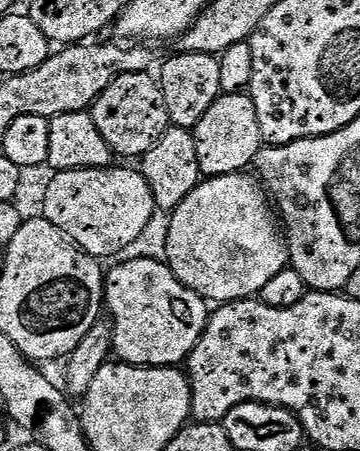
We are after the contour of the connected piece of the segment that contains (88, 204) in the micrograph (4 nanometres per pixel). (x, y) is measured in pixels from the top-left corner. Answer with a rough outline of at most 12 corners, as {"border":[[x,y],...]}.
{"border":[[56,171],[42,219],[90,256],[135,244],[157,212],[142,171]]}

